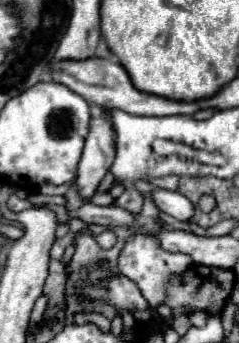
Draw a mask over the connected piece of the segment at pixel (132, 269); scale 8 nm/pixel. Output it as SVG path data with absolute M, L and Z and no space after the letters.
M137 234L131 240L127 240L127 244L125 244L125 248L123 248L121 256L119 256L117 268L127 278L137 282L137 286L143 292L143 296L149 300L151 308L157 308L165 300L165 292L163 290L165 290L165 284L169 282L169 276L177 274L177 272L185 272L185 268L189 268L191 262L193 260L189 260L189 256L185 256L185 254L171 254L171 252L161 250L161 246L157 244L157 240L153 240L153 236Z

